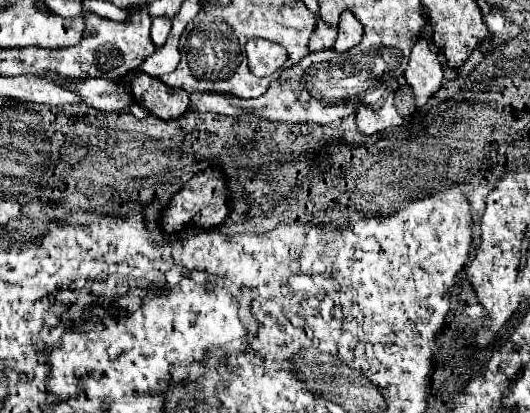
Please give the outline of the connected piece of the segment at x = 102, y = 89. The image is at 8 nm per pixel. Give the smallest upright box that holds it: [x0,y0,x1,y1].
[55,80,133,112]

